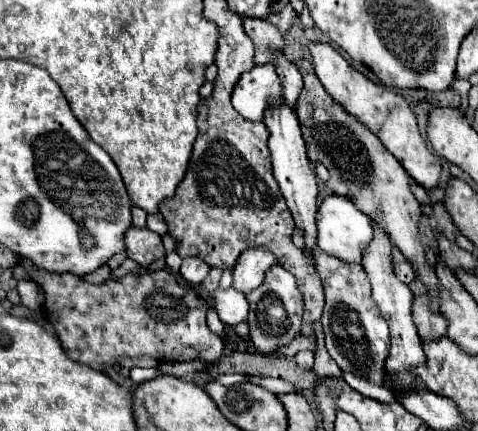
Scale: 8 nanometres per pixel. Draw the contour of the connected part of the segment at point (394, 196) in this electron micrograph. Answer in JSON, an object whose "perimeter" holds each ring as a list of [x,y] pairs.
{"perimeter":[[[296,61],[302,79],[304,89],[298,97],[298,119],[302,125],[304,141],[308,147],[308,157],[316,163],[324,163],[330,171],[330,181],[326,183],[336,195],[350,197],[356,207],[366,213],[372,221],[378,219],[378,213],[382,211],[382,223],[386,225],[386,231],[390,235],[390,241],[410,259],[410,263],[416,267],[416,277],[428,287],[428,295],[432,299],[432,309],[438,311],[438,291],[436,291],[436,273],[428,269],[424,263],[424,247],[418,239],[418,221],[422,217],[420,203],[410,191],[408,175],[404,167],[398,163],[398,159],[386,151],[382,141],[354,115],[346,113],[322,87],[316,73],[306,71],[300,67],[300,61]]]}

